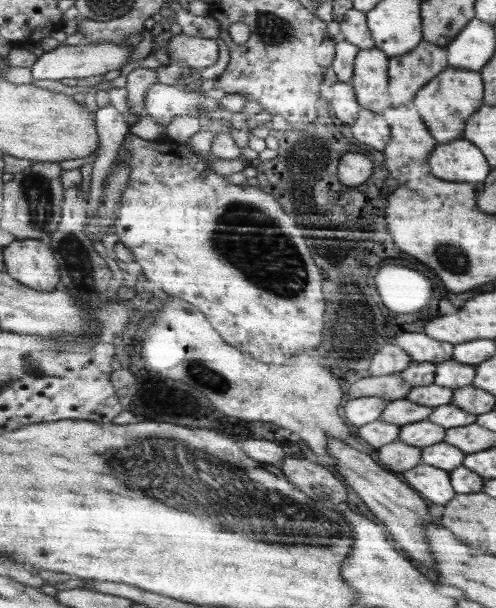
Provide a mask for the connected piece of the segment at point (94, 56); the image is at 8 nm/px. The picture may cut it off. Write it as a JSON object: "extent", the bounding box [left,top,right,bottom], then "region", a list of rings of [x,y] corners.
{"extent":[32,43,133,80],"region":[[[115,43],[83,44],[83,45],[60,45],[59,47],[43,54],[34,63],[32,75],[34,80],[71,80],[79,78],[89,78],[109,73],[109,71],[119,71],[121,67],[128,63],[128,58],[133,52],[133,46],[115,45]]]}

